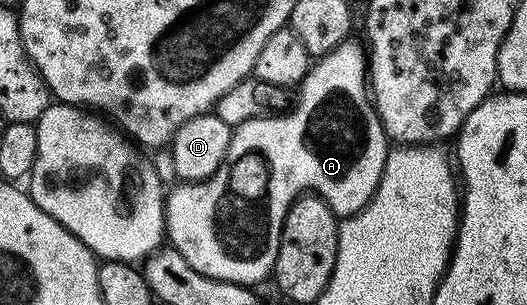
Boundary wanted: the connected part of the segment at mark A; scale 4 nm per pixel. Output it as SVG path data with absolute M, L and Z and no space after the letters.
M346 41L339 44L331 54L320 56L310 66L309 72L305 74L305 79L299 84L299 90L296 92L296 94L298 93L297 104L286 115L277 115L274 119L254 117L248 119L245 123L237 123L231 137L231 145L227 149L227 157L212 179L205 179L201 183L182 182L180 185L177 185L181 187L168 192L165 200L165 234L171 246L179 253L183 253L183 261L187 261L187 265L191 265L191 269L195 269L199 274L218 279L219 281L258 285L257 283L263 282L264 279L268 280L272 276L275 257L279 253L279 237L283 229L283 221L287 217L289 206L297 199L300 199L302 195L309 192L320 195L322 201L338 217L356 215L358 211L365 210L368 203L372 201L373 194L377 191L381 174L385 168L385 157L389 154L391 147L387 142L381 118L377 116L377 108L373 106L367 78L366 48L360 42L358 42L359 44L353 42Z

